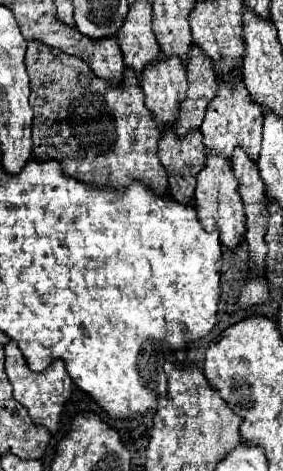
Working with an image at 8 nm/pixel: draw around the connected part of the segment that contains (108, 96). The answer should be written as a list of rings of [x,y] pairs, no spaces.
[[[28,41],[24,63],[30,75],[30,107],[34,111],[32,141],[36,161],[56,159],[60,161],[62,173],[96,187],[112,187],[116,191],[124,191],[132,181],[140,181],[148,185],[156,195],[168,193],[168,177],[158,159],[158,141],[162,131],[156,127],[152,113],[144,105],[144,93],[132,69],[126,69],[124,83],[120,87],[110,87],[98,79],[80,57],[64,53],[58,57],[58,49],[52,49],[42,41]]]

